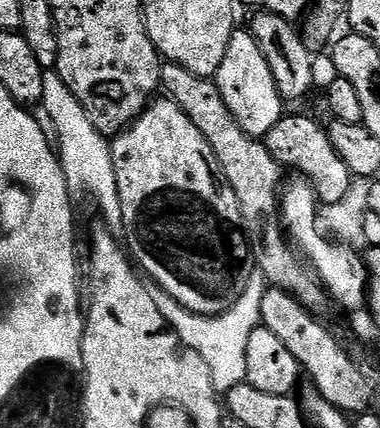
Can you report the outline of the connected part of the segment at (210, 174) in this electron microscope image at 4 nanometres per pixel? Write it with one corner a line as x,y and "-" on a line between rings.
156,97
140,116
111,140
118,201
121,202
122,239
135,266
153,279
178,305
199,315
221,315
234,305
250,278
248,239
238,226
240,210
234,189
224,180
210,145
194,129
171,97

